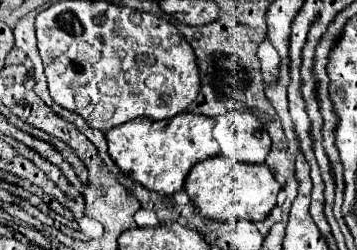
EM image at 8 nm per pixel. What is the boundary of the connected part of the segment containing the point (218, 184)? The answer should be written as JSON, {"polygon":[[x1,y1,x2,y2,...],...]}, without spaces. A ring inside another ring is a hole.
{"polygon":[[217,155,199,161,187,175,183,189,189,193,191,201,203,217,217,221,263,221,275,207,281,185,265,163,239,163,235,159,225,159,223,155]]}

